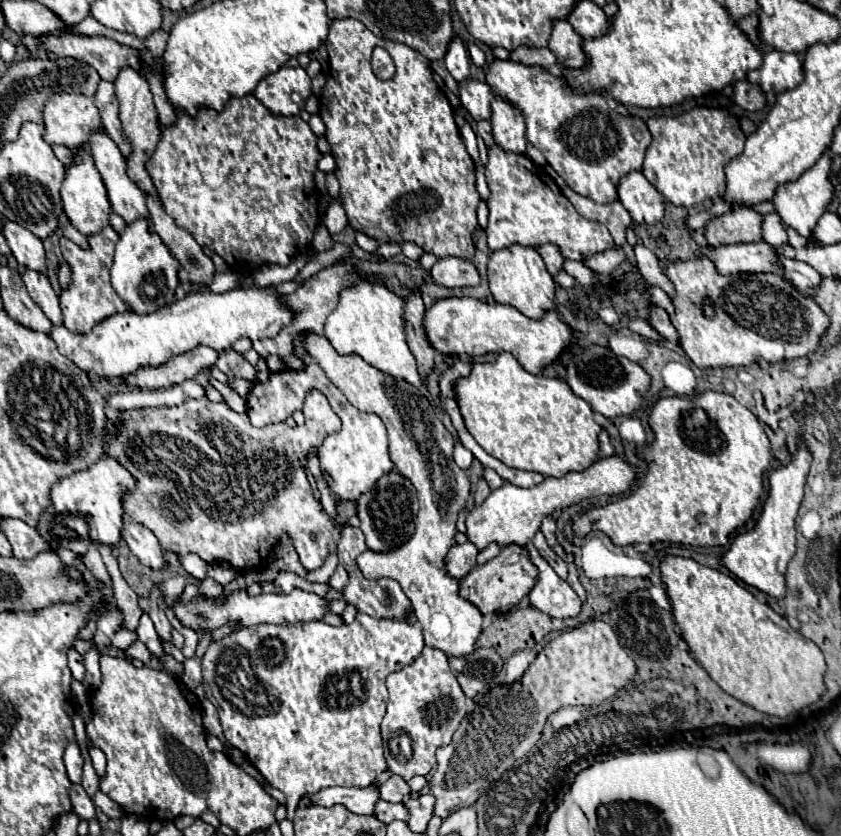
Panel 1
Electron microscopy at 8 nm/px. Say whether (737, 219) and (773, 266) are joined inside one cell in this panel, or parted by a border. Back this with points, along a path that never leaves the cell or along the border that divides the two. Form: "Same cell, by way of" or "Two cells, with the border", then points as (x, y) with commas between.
Two cells, with the border (710, 248), (734, 245), (739, 243), (760, 242), (760, 240), (763, 239)

